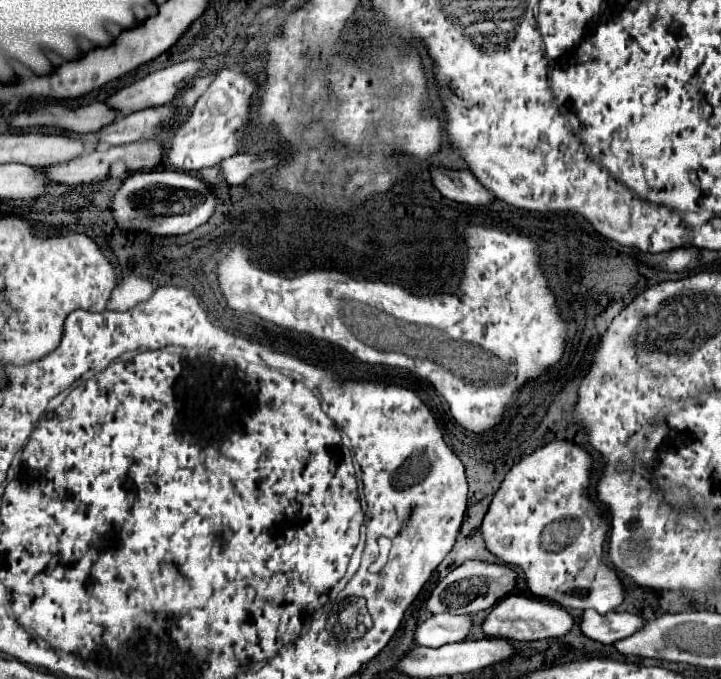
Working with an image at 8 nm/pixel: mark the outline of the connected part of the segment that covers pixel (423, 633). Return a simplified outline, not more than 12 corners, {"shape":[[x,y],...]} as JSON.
{"shape":[[436,614],[414,632],[416,646],[438,648],[470,632],[470,616]]}

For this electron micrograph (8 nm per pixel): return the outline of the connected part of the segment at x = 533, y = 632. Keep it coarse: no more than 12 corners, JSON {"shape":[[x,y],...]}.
{"shape":[[506,596],[482,622],[488,638],[564,636],[574,618],[532,596]]}

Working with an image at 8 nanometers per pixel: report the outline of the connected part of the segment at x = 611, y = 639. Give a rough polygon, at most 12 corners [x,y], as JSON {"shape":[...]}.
{"shape":[[628,612],[580,616],[582,634],[602,644],[634,634],[642,618]]}

